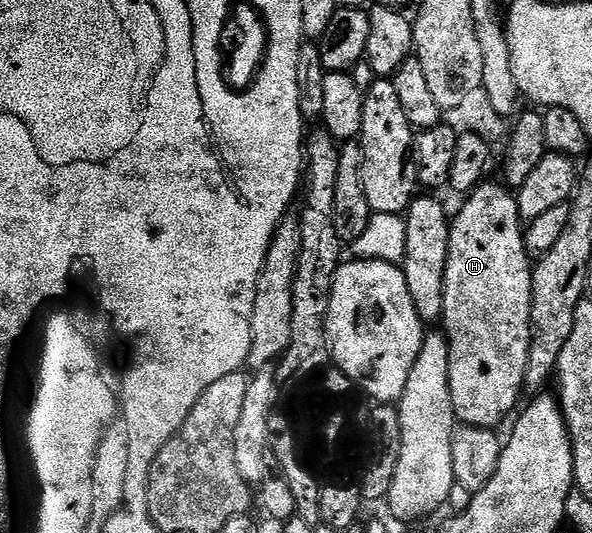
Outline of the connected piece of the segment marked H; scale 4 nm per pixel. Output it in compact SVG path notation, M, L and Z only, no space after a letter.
M481 182L467 196L468 199L460 207L457 215L450 219L450 245L446 257L446 277L444 278L444 313L442 316L443 330L448 340L448 372L450 373L450 397L454 401L454 413L457 420L466 427L490 427L499 428L499 423L511 413L517 410L516 402L520 399L520 391L525 390L524 378L528 368L530 357L530 345L532 344L532 268L533 260L527 249L524 248L524 227L520 217L520 210L516 204L515 194L503 182Z

